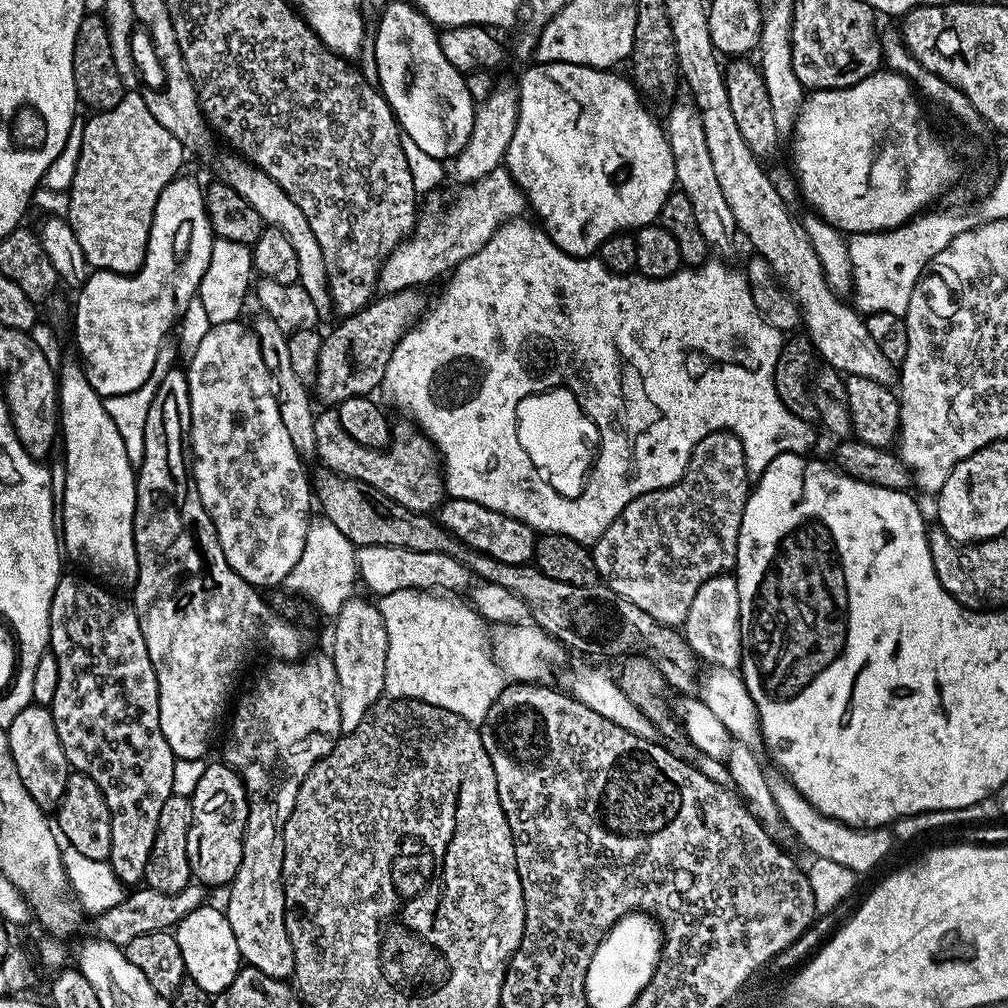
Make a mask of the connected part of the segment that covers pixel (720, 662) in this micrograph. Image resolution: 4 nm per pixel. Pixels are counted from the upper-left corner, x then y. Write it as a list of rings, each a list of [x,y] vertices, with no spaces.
[[[732,574],[715,576],[702,584],[690,610],[686,614],[682,631],[688,645],[701,661],[717,668],[739,669],[740,666],[740,603],[738,586]]]

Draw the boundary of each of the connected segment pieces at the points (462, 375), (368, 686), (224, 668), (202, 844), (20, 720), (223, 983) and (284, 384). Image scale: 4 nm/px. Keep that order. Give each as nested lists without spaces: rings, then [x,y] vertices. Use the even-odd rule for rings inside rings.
[[[528,218],[507,220],[497,232],[478,250],[478,254],[470,254],[457,268],[453,268],[447,277],[448,285],[436,305],[429,307],[420,317],[415,326],[407,332],[394,346],[390,362],[386,366],[383,387],[388,388],[390,395],[396,399],[396,404],[404,412],[413,416],[411,419],[422,429],[425,436],[436,445],[436,451],[442,461],[442,475],[447,495],[453,500],[469,500],[478,502],[490,510],[502,513],[503,516],[518,518],[524,524],[529,524],[537,533],[553,532],[569,536],[585,546],[591,545],[604,531],[608,520],[584,520],[588,516],[587,499],[568,500],[559,496],[548,485],[547,479],[539,468],[530,462],[530,454],[522,450],[522,442],[518,442],[516,433],[516,407],[522,398],[533,396],[535,392],[546,392],[549,388],[568,388],[576,395],[582,410],[587,416],[595,419],[599,439],[604,439],[600,452],[604,456],[612,456],[612,472],[616,477],[612,484],[620,496],[634,499],[643,492],[653,492],[659,488],[668,488],[682,478],[686,466],[690,462],[690,454],[702,438],[710,432],[733,432],[742,442],[746,454],[746,466],[749,477],[758,478],[778,458],[778,454],[787,452],[807,453],[808,447],[815,442],[812,433],[813,425],[807,420],[800,420],[786,406],[782,406],[782,398],[774,390],[774,366],[778,362],[778,354],[784,349],[785,337],[770,322],[758,314],[758,306],[754,306],[752,289],[748,286],[748,277],[736,268],[728,269],[719,259],[712,258],[707,262],[693,267],[691,270],[681,270],[672,276],[661,280],[652,280],[648,276],[629,274],[619,276],[611,272],[599,258],[571,256],[548,237],[547,232],[539,223]]]
[[[348,600],[339,608],[337,616],[340,617],[332,632],[330,655],[340,687],[340,731],[346,733],[354,730],[354,726],[366,718],[366,710],[385,695],[387,636],[382,614],[372,600]]]
[[[183,367],[172,368],[168,373],[163,373],[158,382],[158,390],[154,390],[154,402],[150,402],[150,410],[146,410],[146,446],[142,450],[140,462],[138,460],[138,475],[136,477],[137,502],[133,516],[133,538],[137,550],[138,576],[134,593],[134,607],[136,617],[142,626],[142,638],[146,638],[146,650],[150,654],[150,662],[156,671],[158,682],[158,718],[162,726],[162,734],[170,746],[170,750],[177,760],[204,760],[207,757],[208,743],[212,740],[212,731],[216,723],[225,716],[230,708],[228,695],[232,692],[232,683],[240,676],[240,671],[255,658],[259,652],[268,651],[269,657],[277,660],[295,662],[305,655],[304,636],[299,632],[293,621],[284,619],[271,603],[263,600],[261,593],[248,584],[240,575],[232,569],[230,562],[226,562],[226,554],[222,554],[222,542],[218,542],[218,534],[214,530],[214,522],[210,514],[202,506],[198,498],[198,490],[190,479],[190,460],[186,455],[186,421],[190,414],[190,390],[188,389],[188,374]]]
[[[209,763],[202,778],[198,778],[198,786],[194,786],[190,799],[192,821],[186,838],[186,858],[190,858],[192,879],[205,886],[231,885],[242,862],[244,831],[248,821],[248,795],[242,778],[226,763]]]
[[[31,703],[10,722],[6,729],[10,742],[10,754],[14,758],[14,766],[18,766],[18,778],[22,778],[22,786],[45,810],[52,810],[59,805],[66,782],[70,775],[70,765],[62,750],[62,742],[58,738],[58,726],[54,726],[51,707]]]
[[[211,906],[198,910],[190,910],[186,918],[182,918],[174,929],[178,942],[178,950],[182,950],[182,962],[186,976],[193,979],[202,990],[215,998],[239,974],[242,961],[238,950],[238,941],[234,939],[234,930],[230,930],[230,922],[223,911]]]
[[[262,310],[257,311],[257,316],[250,320],[250,327],[260,343],[262,362],[266,362],[266,370],[272,375],[272,383],[280,402],[280,413],[282,414],[282,422],[286,426],[286,434],[290,434],[290,442],[294,442],[294,450],[298,455],[302,458],[315,457],[314,422],[317,413],[314,409],[312,410],[314,398],[309,389],[307,392],[305,381],[298,378],[298,374],[294,374],[290,363],[288,336]]]

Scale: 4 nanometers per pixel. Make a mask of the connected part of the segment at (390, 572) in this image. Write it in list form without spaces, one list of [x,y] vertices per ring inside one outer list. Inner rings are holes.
[[[366,546],[356,549],[356,571],[359,579],[377,597],[396,590],[416,590],[439,594],[460,594],[473,583],[474,575],[468,567],[446,554],[422,554],[398,546]]]

